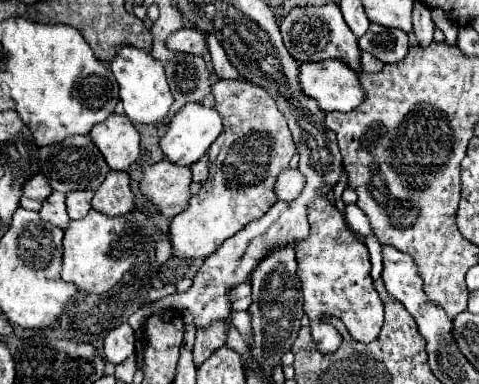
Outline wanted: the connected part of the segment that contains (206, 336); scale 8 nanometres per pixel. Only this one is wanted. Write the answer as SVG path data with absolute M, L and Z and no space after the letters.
M216 320L210 324L210 328L198 328L196 330L196 344L194 344L194 364L200 368L204 360L222 344L226 342L226 324L222 320Z

